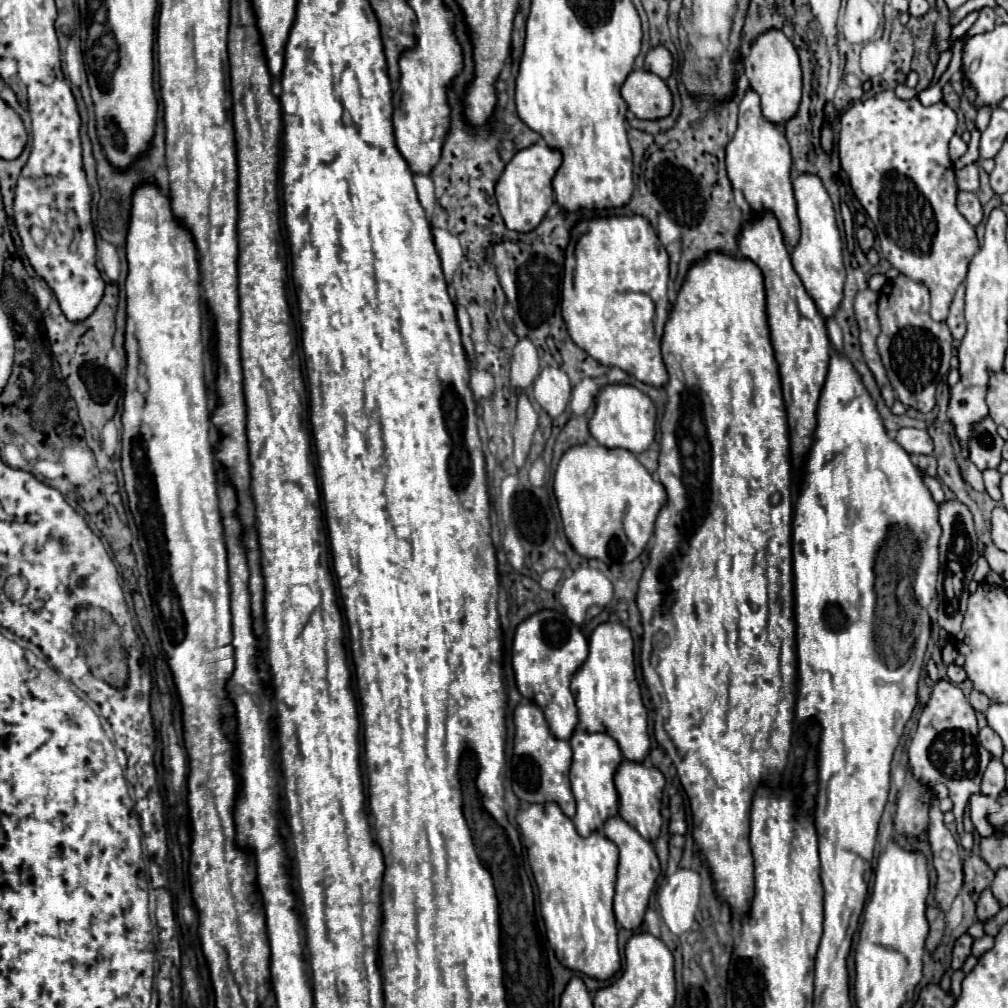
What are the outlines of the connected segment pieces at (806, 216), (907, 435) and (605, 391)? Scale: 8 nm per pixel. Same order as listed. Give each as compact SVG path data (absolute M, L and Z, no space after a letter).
M808 172L800 174L792 180L792 186L794 186L794 196L798 202L798 218L800 218L800 240L792 248L792 264L798 276L802 278L806 292L816 302L820 314L824 318L830 318L834 316L842 300L842 288L846 280L846 272L842 264L842 242L840 242L834 206L822 180L816 174L808 174Z
M900 428L896 442L908 452L908 454L932 454L934 444L926 430L920 428Z
M608 384L600 388L596 396L596 408L588 422L588 428L598 444L606 448L626 448L634 454L640 454L652 444L656 436L656 406L644 392L634 386Z

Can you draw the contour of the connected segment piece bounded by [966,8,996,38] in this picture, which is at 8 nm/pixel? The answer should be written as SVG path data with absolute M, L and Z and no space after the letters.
M982 8L980 10L980 18L976 20L976 24L968 30L966 38L972 38L976 34L982 34L982 32L990 32L994 28L994 10L992 8Z

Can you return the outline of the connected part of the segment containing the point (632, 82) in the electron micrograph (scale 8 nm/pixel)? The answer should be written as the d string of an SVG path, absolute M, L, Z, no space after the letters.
M636 70L622 84L622 98L628 110L642 120L664 118L672 110L672 94L666 82L646 70Z

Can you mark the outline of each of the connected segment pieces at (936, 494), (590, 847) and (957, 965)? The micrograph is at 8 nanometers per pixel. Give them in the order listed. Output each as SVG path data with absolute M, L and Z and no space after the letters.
M922 474L922 480L924 480L924 484L928 486L928 490L930 490L930 494L932 494L932 500L934 500L938 506L944 504L944 492L942 492L940 482L938 482L936 478L932 478L932 476L926 476L926 474Z
M530 804L522 808L516 816L520 826L522 842L528 852L528 864L534 874L534 882L538 888L540 900L540 914L546 924L546 936L550 946L556 952L556 958L570 970L584 972L596 980L608 980L620 968L620 954L618 954L618 928L612 910L614 898L614 882L616 882L616 866L618 866L618 852L616 844L608 840L600 832L592 832L588 838L582 838L576 832L574 822L560 810L558 804Z
M962 934L956 944L954 944L954 950L952 950L952 970L960 970L964 960L968 958L970 954L970 946L972 946L972 936L970 934Z

